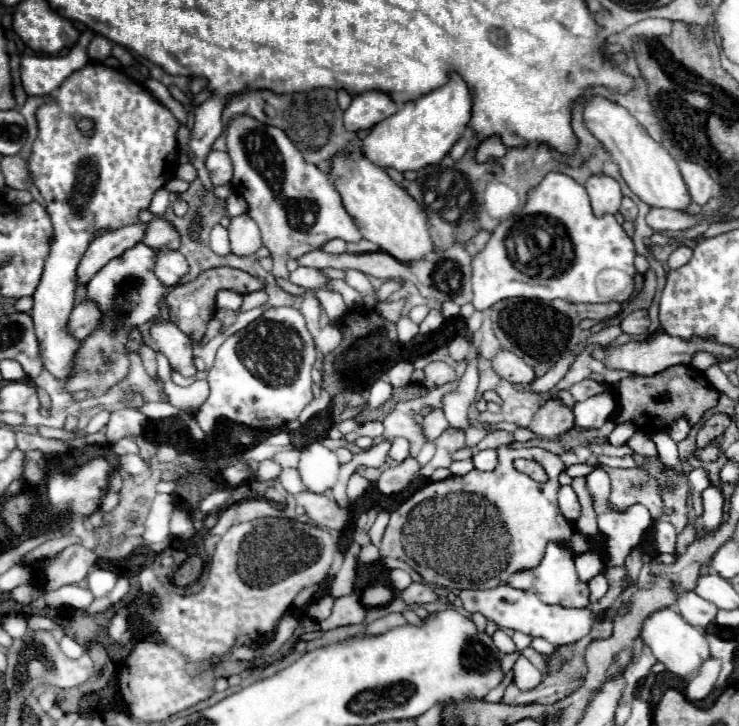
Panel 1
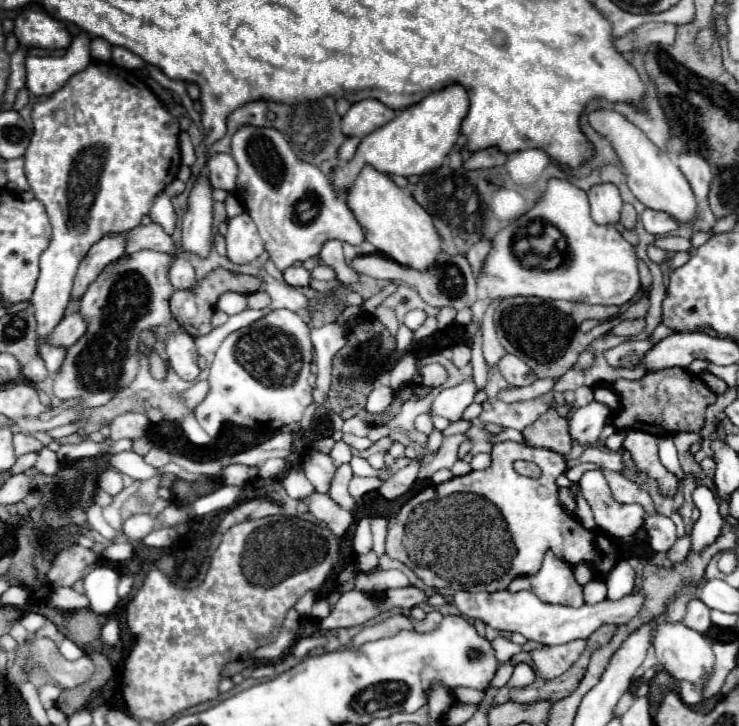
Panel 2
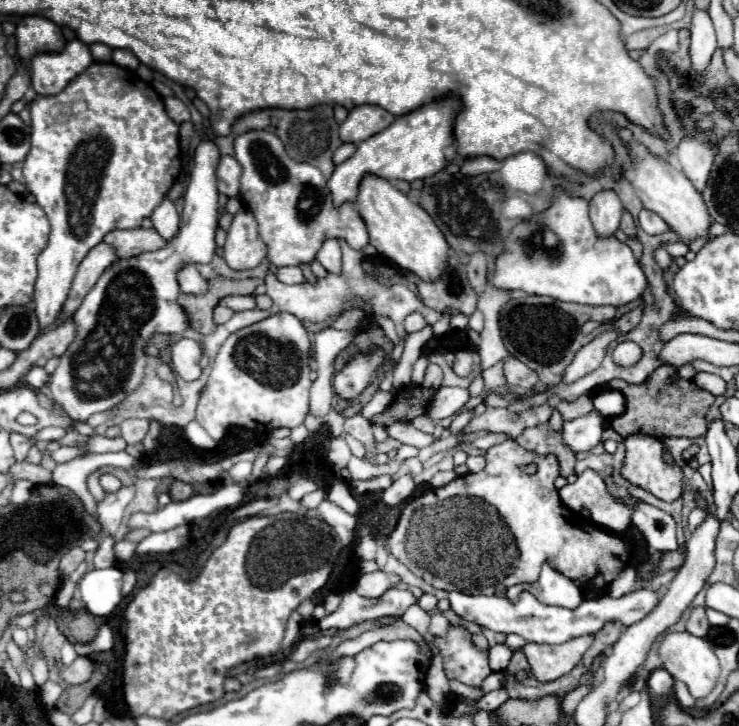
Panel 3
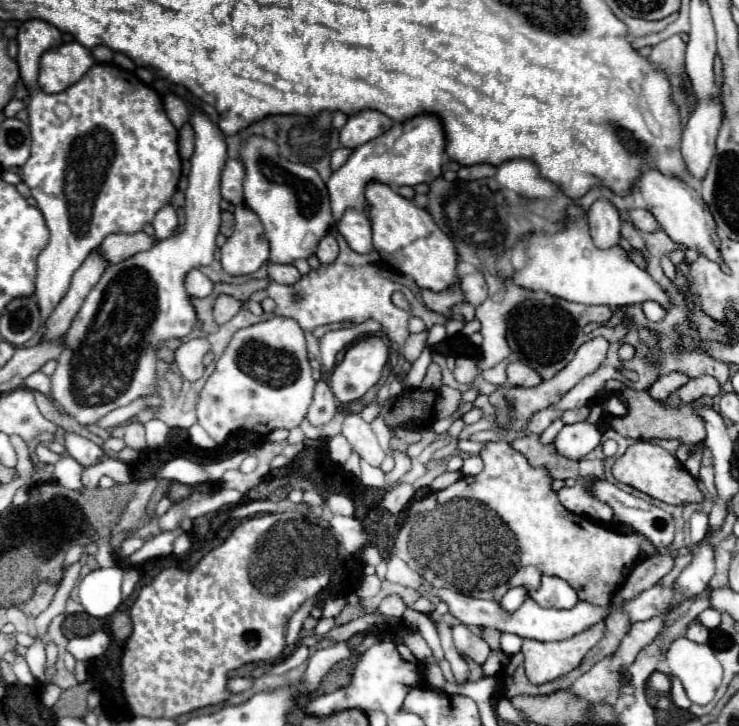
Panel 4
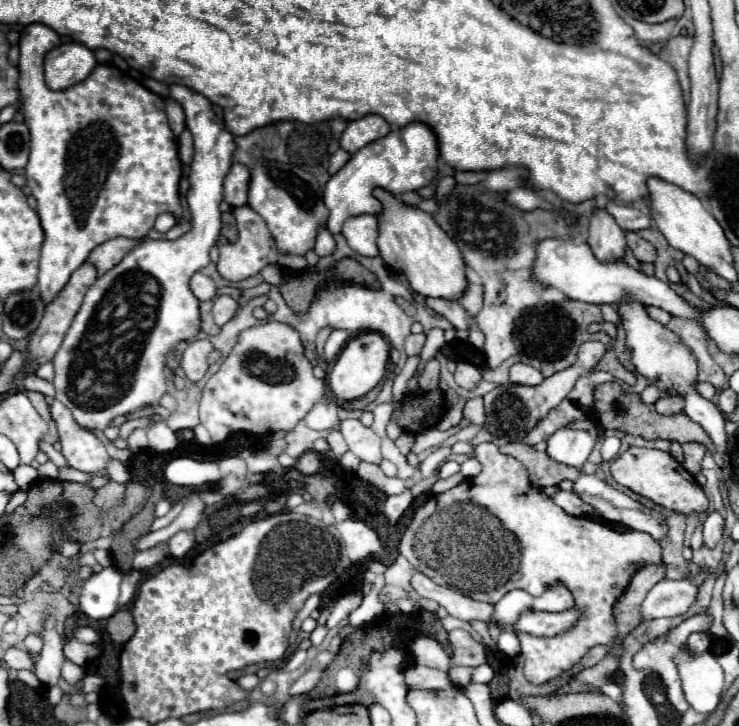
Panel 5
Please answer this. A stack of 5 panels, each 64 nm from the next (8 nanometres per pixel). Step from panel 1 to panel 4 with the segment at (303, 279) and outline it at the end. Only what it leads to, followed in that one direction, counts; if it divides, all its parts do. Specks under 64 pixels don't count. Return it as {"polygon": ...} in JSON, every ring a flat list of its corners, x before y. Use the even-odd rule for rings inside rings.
{"polygon":[[268,264,268,276,278,284,296,284,302,278,296,266,282,266,282,264]]}

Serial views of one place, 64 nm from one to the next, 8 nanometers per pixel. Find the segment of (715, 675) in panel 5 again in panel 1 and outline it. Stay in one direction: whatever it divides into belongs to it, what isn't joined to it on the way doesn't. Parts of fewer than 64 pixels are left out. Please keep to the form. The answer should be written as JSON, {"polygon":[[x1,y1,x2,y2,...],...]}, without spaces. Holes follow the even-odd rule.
{"polygon":[[662,608,662,610,652,612,642,622,640,638,652,650,652,654,658,658,658,662,662,662,666,666,666,670,670,670,682,678,688,678,690,674,698,672,700,664,706,658,710,658,710,648,708,648,708,642,706,642,702,630,688,624,674,608]]}

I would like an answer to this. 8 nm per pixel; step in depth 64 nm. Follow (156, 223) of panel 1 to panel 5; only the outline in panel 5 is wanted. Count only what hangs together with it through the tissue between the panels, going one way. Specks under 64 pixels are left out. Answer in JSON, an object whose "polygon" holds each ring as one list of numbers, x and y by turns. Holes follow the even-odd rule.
{"polygon":[[124,236,110,238,90,252,88,262,92,262,98,270,98,276,102,276,110,268,114,268,138,244,140,244,140,240,134,240,134,238,124,238]]}

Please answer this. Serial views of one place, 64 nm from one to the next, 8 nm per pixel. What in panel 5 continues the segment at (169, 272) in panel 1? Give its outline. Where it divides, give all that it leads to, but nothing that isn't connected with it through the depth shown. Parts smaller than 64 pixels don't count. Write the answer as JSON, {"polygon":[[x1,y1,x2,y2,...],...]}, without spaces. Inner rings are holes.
{"polygon":[[196,272,192,278,190,278,190,290,192,294,198,298,198,300,212,300,216,296,216,286,214,282,204,276,202,272]]}

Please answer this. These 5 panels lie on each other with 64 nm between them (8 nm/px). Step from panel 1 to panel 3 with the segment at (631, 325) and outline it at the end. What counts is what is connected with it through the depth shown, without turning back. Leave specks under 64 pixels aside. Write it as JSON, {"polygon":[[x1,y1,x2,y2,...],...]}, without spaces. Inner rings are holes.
{"polygon":[[610,330,610,332,604,332,600,334,598,338,594,338,590,344,586,344,578,354,576,358,572,360,572,364,566,368,566,374,562,378,562,382,574,382,582,376,586,376,588,372,596,370,606,354,606,348,612,340,620,338,620,332,618,330]]}

